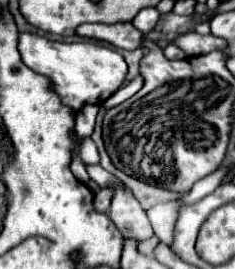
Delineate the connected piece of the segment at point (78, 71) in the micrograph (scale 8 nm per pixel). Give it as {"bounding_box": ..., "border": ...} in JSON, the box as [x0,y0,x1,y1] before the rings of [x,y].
{"bounding_box":[19,33,127,111],"border":[[[21,33],[19,53],[29,69],[45,75],[51,81],[61,103],[73,111],[81,111],[85,105],[99,105],[107,101],[123,85],[127,75],[127,63],[117,51],[91,41],[59,43],[33,33]]]}

